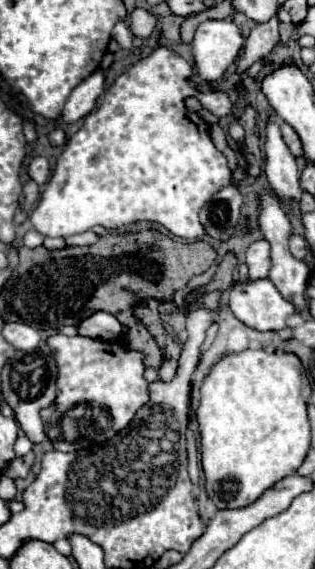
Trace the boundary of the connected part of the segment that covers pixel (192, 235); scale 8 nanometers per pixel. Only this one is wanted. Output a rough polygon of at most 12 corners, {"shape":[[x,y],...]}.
{"shape":[[166,45],[66,141],[30,221],[46,237],[156,221],[204,235],[232,171]]}

